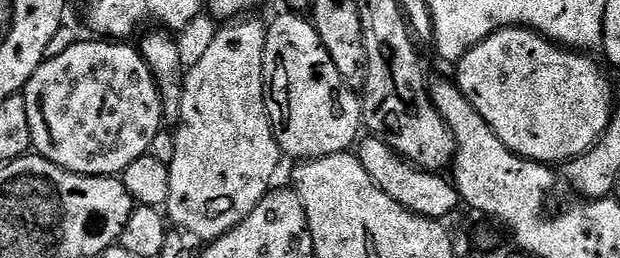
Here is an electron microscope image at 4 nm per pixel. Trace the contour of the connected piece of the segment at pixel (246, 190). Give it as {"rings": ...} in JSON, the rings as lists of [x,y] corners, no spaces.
{"rings":[[[240,18],[235,22],[228,22],[217,31],[216,37],[209,47],[206,54],[199,59],[198,64],[193,68],[187,69],[184,77],[184,89],[182,90],[181,122],[174,129],[176,138],[176,149],[174,150],[174,162],[168,165],[170,170],[170,198],[166,205],[166,216],[177,229],[183,230],[189,237],[211,242],[218,239],[222,234],[234,230],[238,222],[242,222],[262,202],[262,198],[273,187],[272,179],[276,176],[276,171],[280,168],[282,153],[276,135],[270,122],[268,113],[268,98],[266,95],[266,77],[264,75],[264,59],[266,58],[266,38],[268,37],[268,24],[265,21],[252,20],[256,18]]]}

